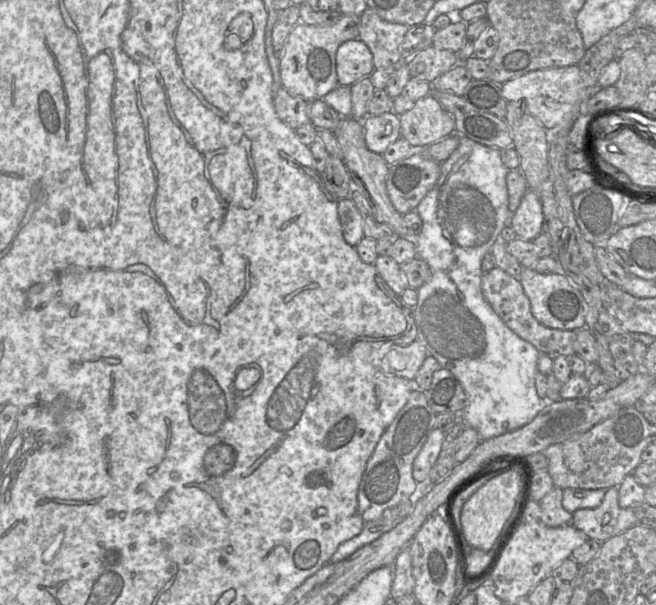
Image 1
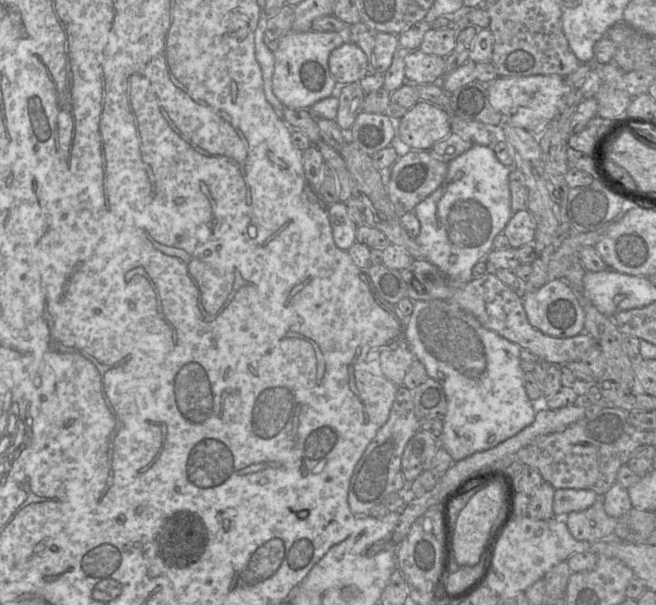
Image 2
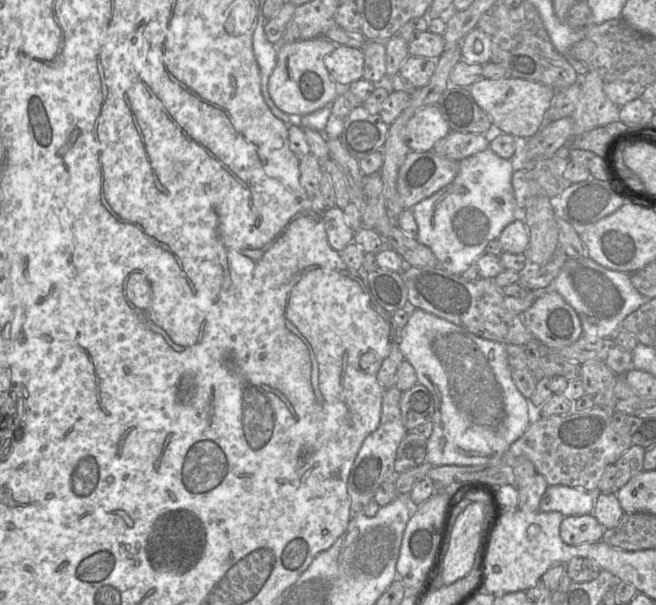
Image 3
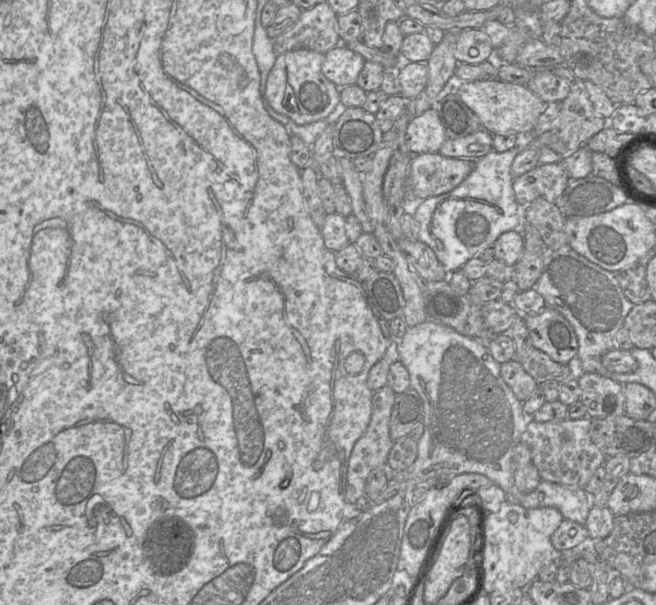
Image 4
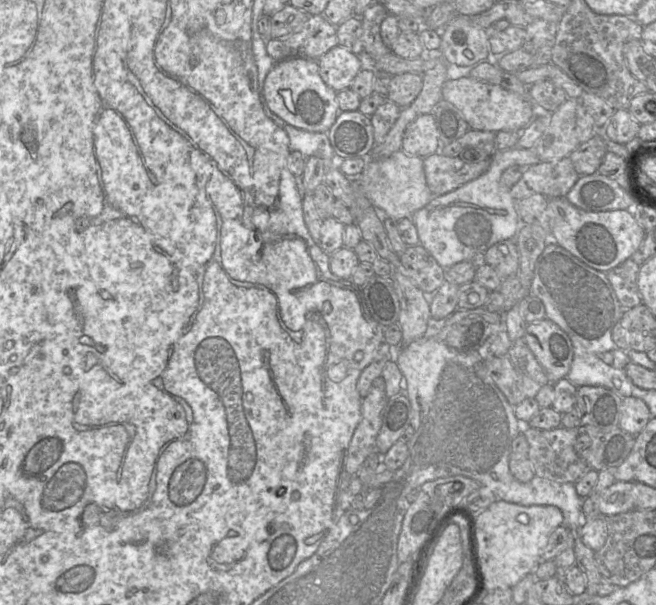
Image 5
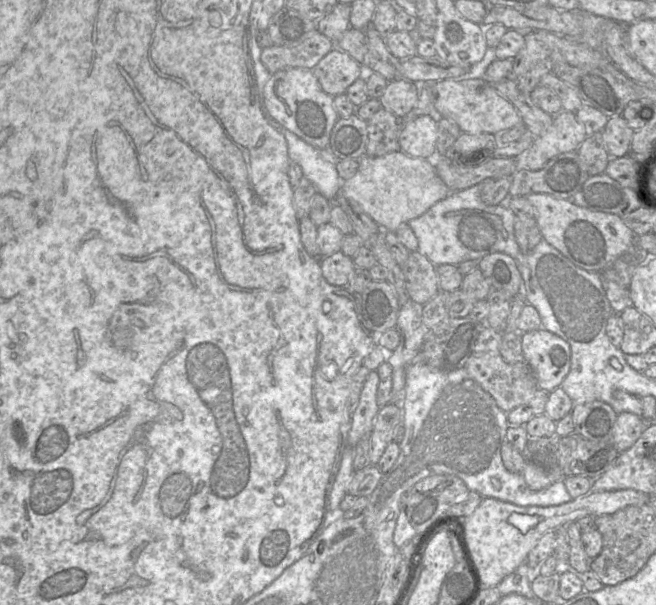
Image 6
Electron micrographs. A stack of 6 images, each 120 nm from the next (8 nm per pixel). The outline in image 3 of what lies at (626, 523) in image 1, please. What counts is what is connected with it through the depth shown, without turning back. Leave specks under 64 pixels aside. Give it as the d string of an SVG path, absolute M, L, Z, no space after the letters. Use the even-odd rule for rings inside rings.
M592 513L585 515L565 516L560 524L560 537L568 545L585 542L597 542L602 539L606 528Z

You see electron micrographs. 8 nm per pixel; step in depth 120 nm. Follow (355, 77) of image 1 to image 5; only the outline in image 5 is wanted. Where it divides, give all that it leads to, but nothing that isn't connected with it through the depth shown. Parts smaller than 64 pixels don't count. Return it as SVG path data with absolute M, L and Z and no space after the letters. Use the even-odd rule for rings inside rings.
M337 45L318 60L319 74L327 86L339 92L351 87L351 84L365 67L365 60L345 47Z

